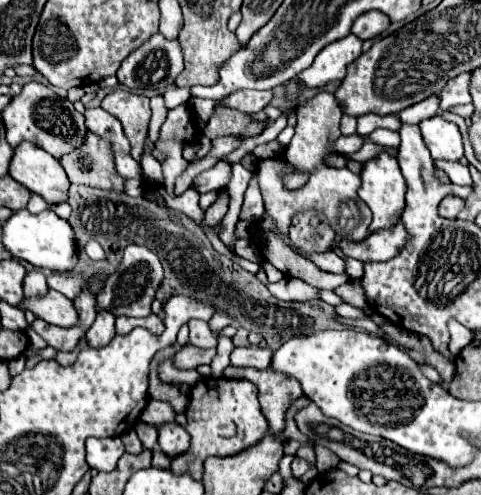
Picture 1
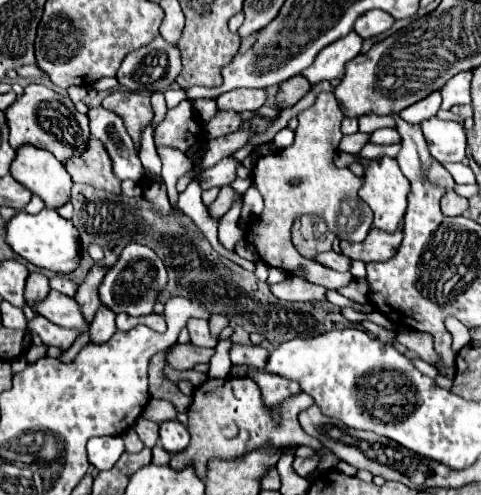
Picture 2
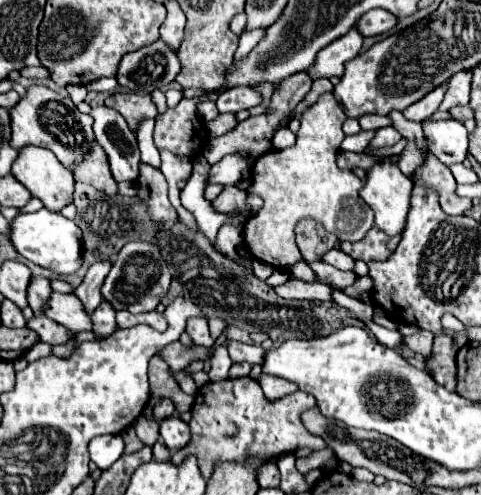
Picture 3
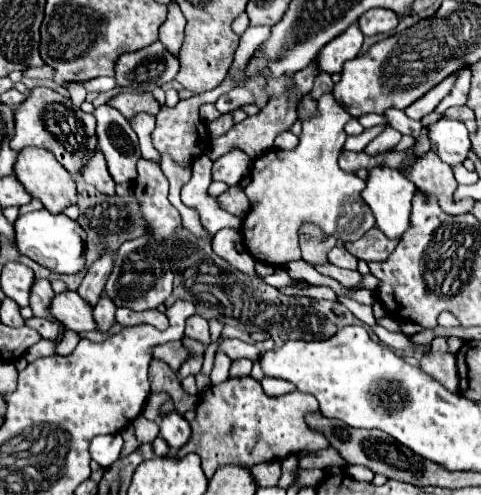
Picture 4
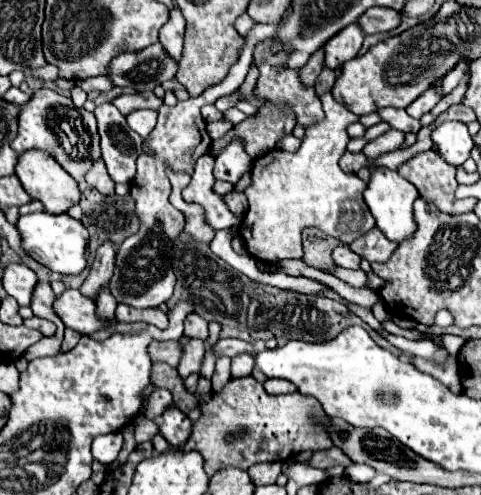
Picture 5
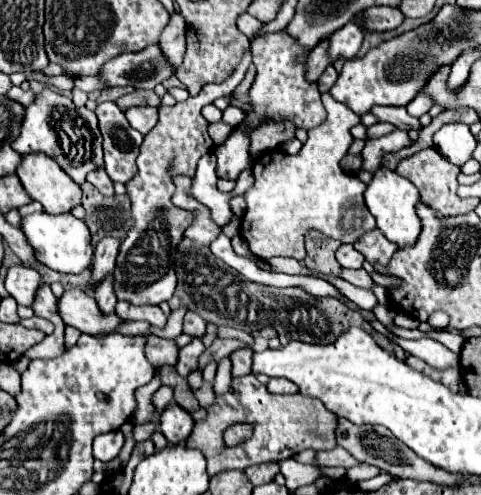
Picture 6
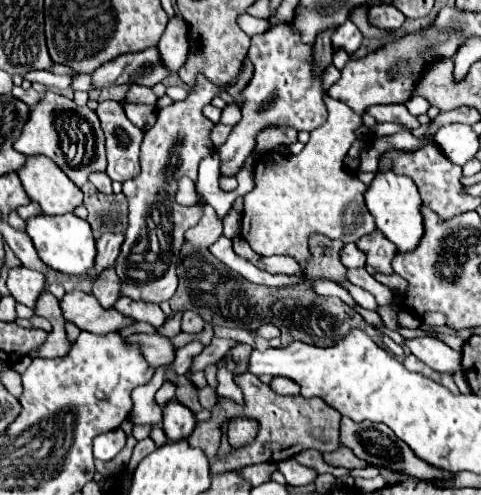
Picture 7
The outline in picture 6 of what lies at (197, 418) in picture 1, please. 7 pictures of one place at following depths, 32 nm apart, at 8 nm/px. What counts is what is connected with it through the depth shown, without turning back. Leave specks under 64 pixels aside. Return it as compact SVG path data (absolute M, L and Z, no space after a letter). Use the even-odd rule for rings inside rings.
M254 374L234 378L232 386L238 390L238 396L232 394L222 396L214 404L214 410L208 410L206 420L194 424L194 430L186 440L188 448L198 448L204 452L210 476L224 470L244 470L252 464L262 464L262 462L282 462L306 448L312 450L336 448L338 416L328 408L324 408L324 404L318 398L306 398L302 394L292 394L292 396L272 394L262 382L258 382ZM236 422L254 424L254 436L236 448L226 448L222 442L222 434L230 424Z

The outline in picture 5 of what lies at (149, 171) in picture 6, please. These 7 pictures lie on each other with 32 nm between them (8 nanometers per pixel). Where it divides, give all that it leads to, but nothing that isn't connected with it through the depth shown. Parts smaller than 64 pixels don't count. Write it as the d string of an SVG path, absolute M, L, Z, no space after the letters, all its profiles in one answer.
M240 60L232 66L232 70L228 72L228 78L216 86L206 88L200 96L196 98L188 98L184 102L178 102L176 106L162 106L158 110L158 124L156 128L150 132L146 144L150 148L150 152L142 152L138 156L138 174L130 184L130 196L136 204L136 218L140 222L140 228L136 234L128 236L116 254L116 268L114 268L114 276L110 278L112 284L112 294L116 296L118 302L124 302L128 306L134 308L150 308L150 306L160 306L162 302L168 302L172 292L174 292L174 284L176 284L176 276L172 270L172 258L170 254L166 254L168 250L168 242L176 240L180 236L180 232L186 226L186 216L176 210L170 204L170 192L172 192L172 184L166 176L166 168L172 166L172 170L176 172L186 172L192 174L196 160L200 156L204 156L206 152L210 152L212 140L206 132L206 120L200 114L200 108L204 104L214 104L220 96L226 96L228 92L234 92L246 78L248 68L250 68L252 60Z

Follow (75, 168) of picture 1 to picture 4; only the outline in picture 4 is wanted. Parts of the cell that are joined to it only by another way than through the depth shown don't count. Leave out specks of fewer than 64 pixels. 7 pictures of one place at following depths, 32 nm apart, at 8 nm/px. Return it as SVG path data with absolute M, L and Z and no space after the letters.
M98 152L96 156L92 156L92 160L88 162L88 168L84 168L82 176L84 176L84 180L86 180L88 184L92 184L98 192L104 192L104 194L108 194L108 196L114 194L116 182L114 182L112 176L108 174L108 168L106 168L106 164L104 164L102 152Z

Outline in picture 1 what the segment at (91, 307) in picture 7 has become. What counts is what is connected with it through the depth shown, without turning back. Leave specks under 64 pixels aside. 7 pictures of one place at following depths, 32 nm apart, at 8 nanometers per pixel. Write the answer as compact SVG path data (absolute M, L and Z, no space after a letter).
M50 290L42 298L34 298L34 300L24 298L24 304L20 304L20 308L28 308L34 312L34 316L64 328L72 328L80 322L74 302L56 290Z

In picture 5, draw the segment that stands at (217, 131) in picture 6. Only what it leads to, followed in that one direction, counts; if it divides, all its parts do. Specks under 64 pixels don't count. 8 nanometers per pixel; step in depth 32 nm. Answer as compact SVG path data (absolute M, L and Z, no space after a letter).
M226 120L210 122L210 124L208 124L208 134L210 134L212 140L220 140L220 138L224 138L228 132L230 132L230 122L226 122Z

